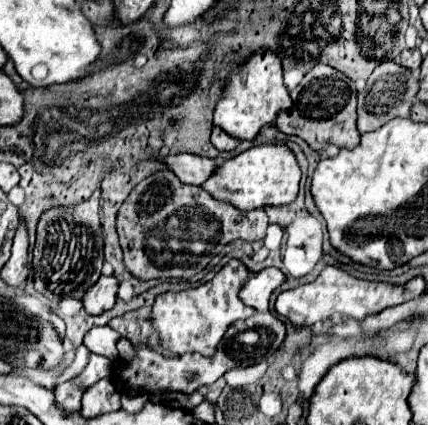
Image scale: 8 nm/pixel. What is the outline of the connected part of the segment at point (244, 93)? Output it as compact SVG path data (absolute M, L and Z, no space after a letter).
M257 51L251 61L247 63L246 75L245 62L239 68L237 73L231 73L223 99L217 103L215 107L215 115L213 115L213 123L217 127L221 127L223 131L227 131L229 135L235 135L237 139L255 139L255 135L259 133L259 129L267 123L273 123L277 113L283 109L291 109L293 101L289 97L287 87L283 85L283 71L281 71L281 61L279 57L269 51Z

